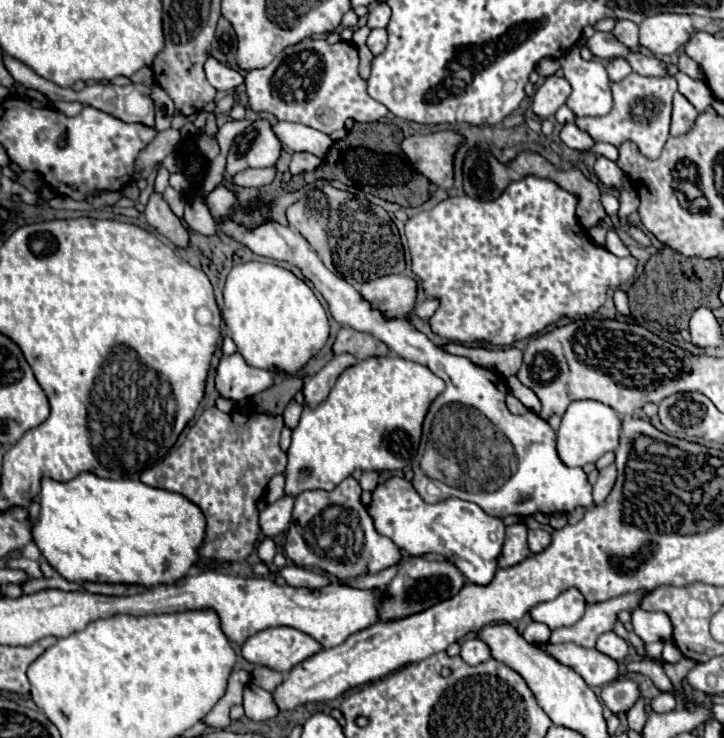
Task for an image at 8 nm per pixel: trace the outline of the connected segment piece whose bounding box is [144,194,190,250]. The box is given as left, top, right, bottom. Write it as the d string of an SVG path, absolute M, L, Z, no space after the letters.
M152 194L150 202L146 204L144 216L150 226L158 230L162 238L166 238L176 250L186 250L186 244L190 244L190 236L182 222L172 214L168 204L162 200L160 194Z

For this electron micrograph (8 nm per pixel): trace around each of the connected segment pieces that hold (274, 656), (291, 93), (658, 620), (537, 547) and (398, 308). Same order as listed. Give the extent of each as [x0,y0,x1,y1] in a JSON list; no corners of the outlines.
[[242,626,322,672],[246,38,388,134],[632,606,672,642],[528,528,550,554],[360,276,418,318]]

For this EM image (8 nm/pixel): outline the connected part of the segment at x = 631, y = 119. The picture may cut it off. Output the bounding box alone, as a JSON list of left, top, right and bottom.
[576,72,678,158]

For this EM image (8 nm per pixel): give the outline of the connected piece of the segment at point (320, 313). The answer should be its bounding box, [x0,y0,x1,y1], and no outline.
[222,262,330,374]

